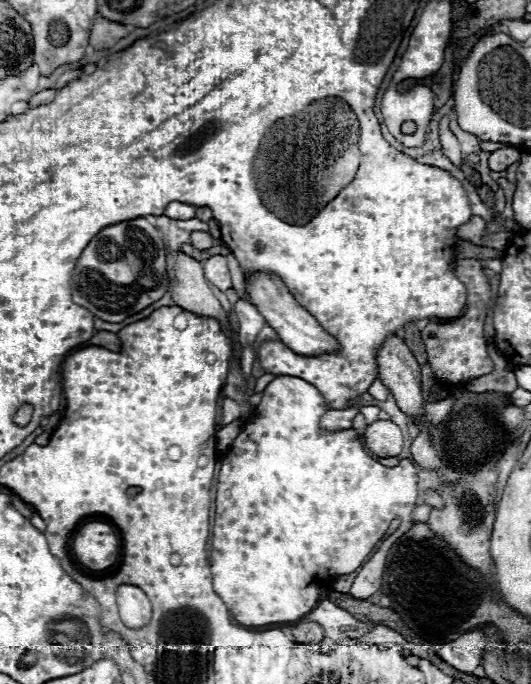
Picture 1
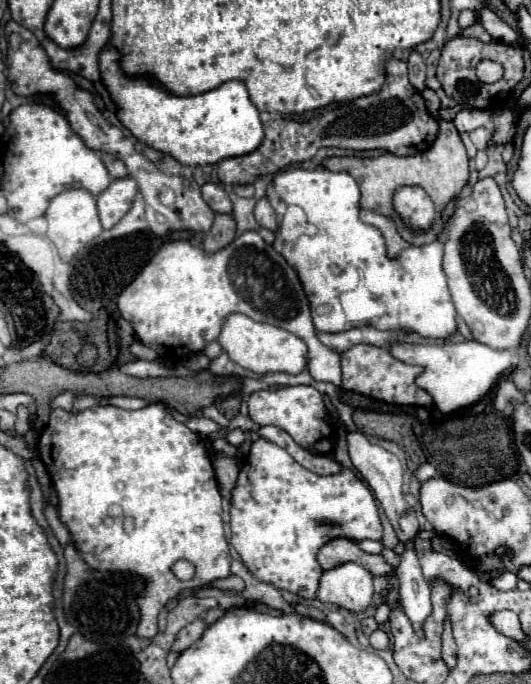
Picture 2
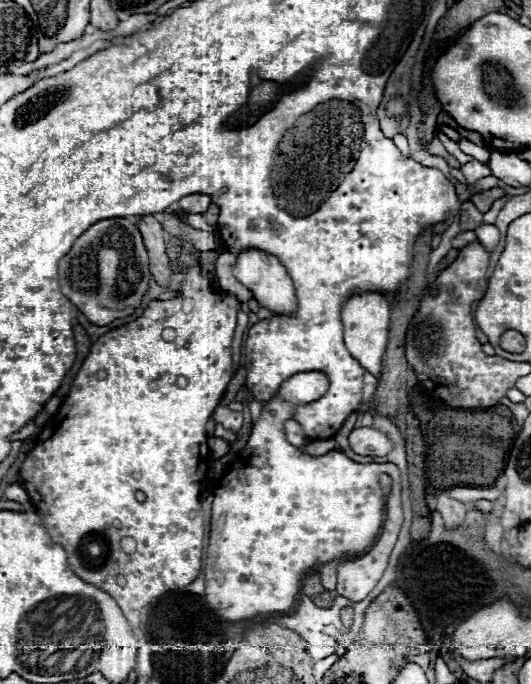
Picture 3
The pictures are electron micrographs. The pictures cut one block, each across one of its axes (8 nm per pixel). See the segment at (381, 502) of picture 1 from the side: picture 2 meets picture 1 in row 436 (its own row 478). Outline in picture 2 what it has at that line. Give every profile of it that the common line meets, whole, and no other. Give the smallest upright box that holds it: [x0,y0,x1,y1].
[230,438,382,600]

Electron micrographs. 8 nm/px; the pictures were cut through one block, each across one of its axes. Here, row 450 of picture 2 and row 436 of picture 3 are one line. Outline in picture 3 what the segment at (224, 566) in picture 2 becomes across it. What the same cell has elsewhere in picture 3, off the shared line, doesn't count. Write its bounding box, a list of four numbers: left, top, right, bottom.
[18,240,242,628]

